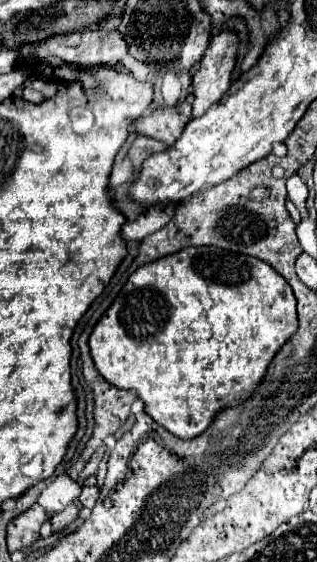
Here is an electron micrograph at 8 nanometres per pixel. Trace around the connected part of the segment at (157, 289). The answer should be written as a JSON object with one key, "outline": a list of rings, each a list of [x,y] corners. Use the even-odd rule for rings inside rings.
{"outline":[[[186,247],[172,255],[160,257],[158,261],[138,267],[128,277],[128,281],[120,289],[120,293],[114,297],[108,311],[100,317],[100,321],[92,329],[88,345],[90,345],[92,359],[98,365],[98,373],[102,373],[102,377],[106,377],[106,381],[110,381],[112,385],[118,385],[118,389],[132,389],[146,403],[146,413],[156,423],[160,423],[162,427],[166,427],[170,433],[174,433],[180,439],[192,439],[192,437],[200,435],[212,423],[212,419],[216,417],[216,413],[222,407],[242,403],[258,387],[258,383],[266,375],[266,367],[270,365],[270,361],[274,359],[278,349],[294,335],[296,329],[298,329],[296,299],[292,295],[292,289],[286,283],[286,279],[280,273],[276,273],[268,263],[264,263],[256,257],[250,257],[250,255],[242,255],[242,253],[234,253],[234,251],[226,251],[226,249],[218,249],[218,247]]]}

